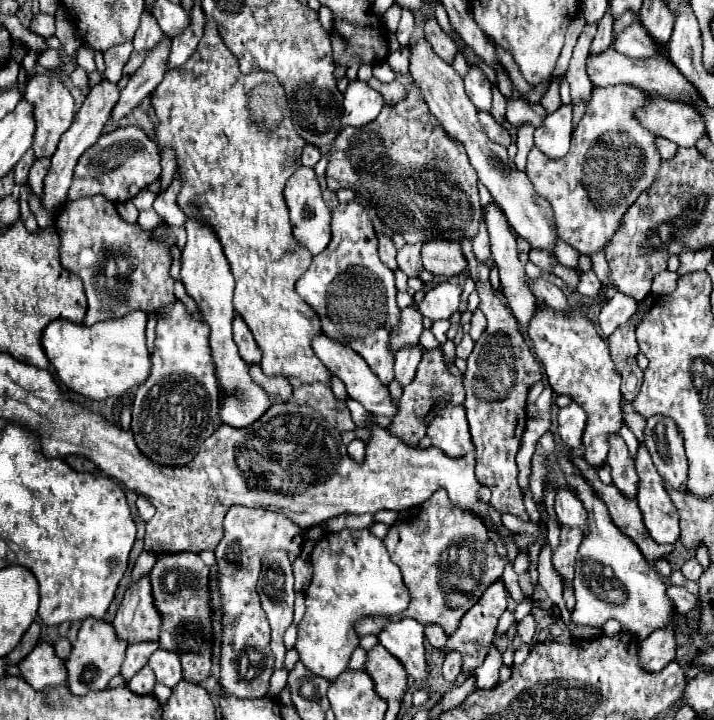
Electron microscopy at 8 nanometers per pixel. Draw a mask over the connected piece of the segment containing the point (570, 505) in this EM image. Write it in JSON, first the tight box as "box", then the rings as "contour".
{"box":[555,489,589,531],"contour":[[[559,489],[557,491],[557,495],[555,495],[555,513],[557,513],[559,523],[563,523],[563,525],[577,525],[583,531],[587,531],[587,527],[589,527],[585,507],[577,499],[577,495],[569,489]]]}

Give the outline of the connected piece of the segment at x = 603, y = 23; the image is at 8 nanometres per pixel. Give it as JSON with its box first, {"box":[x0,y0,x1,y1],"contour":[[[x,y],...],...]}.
{"box":[591,11,613,53],"contour":[[[609,11],[605,13],[605,17],[597,23],[597,35],[593,39],[593,45],[591,45],[591,53],[601,53],[605,51],[611,43],[613,43],[613,33],[611,33],[611,27],[613,27],[613,17],[609,17]]]}

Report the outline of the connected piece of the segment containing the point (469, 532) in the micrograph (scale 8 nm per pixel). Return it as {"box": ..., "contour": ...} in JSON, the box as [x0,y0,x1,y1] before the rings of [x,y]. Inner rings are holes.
{"box":[385,489,505,635],"contour":[[[439,489],[429,501],[425,501],[421,505],[421,511],[417,517],[407,519],[407,521],[397,521],[393,525],[393,529],[389,531],[389,535],[385,537],[385,545],[387,551],[391,555],[391,561],[395,565],[399,565],[401,573],[403,573],[403,581],[411,591],[411,603],[405,609],[405,613],[401,613],[401,617],[411,617],[417,619],[419,623],[427,625],[427,623],[439,623],[445,627],[445,631],[451,635],[457,631],[461,617],[465,615],[465,611],[477,601],[475,589],[467,589],[465,583],[467,581],[475,581],[473,587],[479,587],[479,597],[481,593],[503,575],[503,567],[505,567],[505,559],[495,551],[495,545],[489,541],[487,535],[487,527],[481,519],[477,519],[471,513],[465,513],[463,509],[457,509],[457,505],[453,505],[447,497],[447,493],[443,489]],[[453,593],[461,593],[465,595],[465,605],[463,607],[451,607],[449,605],[449,597]]]}

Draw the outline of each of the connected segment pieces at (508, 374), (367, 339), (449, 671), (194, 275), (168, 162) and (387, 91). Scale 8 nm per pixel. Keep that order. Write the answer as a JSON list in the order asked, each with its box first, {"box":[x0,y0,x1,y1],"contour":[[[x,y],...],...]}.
[{"box":[461,241,541,521],"contour":[[[461,241],[461,247],[469,263],[469,273],[477,283],[477,291],[481,297],[479,309],[487,317],[487,329],[475,343],[475,349],[467,359],[467,371],[463,377],[463,385],[467,391],[463,405],[467,409],[467,421],[469,421],[473,445],[477,449],[475,473],[479,481],[491,489],[493,493],[491,505],[495,507],[495,511],[513,513],[525,521],[529,517],[517,481],[519,469],[515,463],[515,455],[519,451],[519,443],[527,423],[527,413],[525,413],[527,395],[531,383],[541,381],[541,367],[533,357],[529,345],[525,343],[517,319],[513,317],[513,313],[509,313],[509,307],[505,307],[499,295],[493,291],[489,283],[489,267],[475,259],[471,251],[471,241]]]},{"box":[297,201,401,385],"contour":[[[357,201],[341,203],[333,211],[333,239],[325,251],[313,257],[311,267],[297,281],[297,293],[319,313],[327,337],[349,345],[359,353],[373,373],[389,385],[393,381],[393,353],[389,349],[391,329],[401,311],[397,307],[395,275],[387,269],[377,251],[377,235],[365,207]]]},{"box":[443,651,461,681],"contour":[[[449,651],[445,653],[445,661],[443,661],[443,675],[447,681],[455,681],[461,669],[461,659],[457,651]]]},{"box":[181,217,271,427],"contour":[[[187,217],[185,231],[187,231],[187,243],[181,255],[181,281],[187,293],[197,301],[201,319],[211,327],[209,343],[215,361],[215,375],[219,379],[219,385],[225,387],[225,391],[229,393],[219,411],[219,417],[223,419],[223,423],[231,427],[247,427],[271,407],[271,401],[267,393],[251,381],[249,369],[245,361],[241,361],[241,355],[237,353],[237,345],[231,337],[231,321],[235,317],[235,309],[233,309],[235,281],[215,229],[207,221],[201,221],[199,217]]]},{"box":[161,147,177,191],"contour":[[[167,147],[161,151],[161,165],[163,165],[163,173],[161,173],[161,191],[165,191],[171,181],[175,179],[175,173],[177,173],[177,157],[175,157],[175,149]]]},{"box":[369,77,407,103],"contour":[[[371,77],[369,87],[375,89],[375,91],[381,91],[387,103],[395,103],[397,99],[405,99],[405,93],[407,93],[407,88],[404,85],[400,85],[396,80],[385,84],[379,81],[377,77]]]}]

